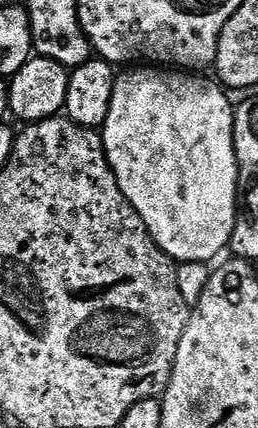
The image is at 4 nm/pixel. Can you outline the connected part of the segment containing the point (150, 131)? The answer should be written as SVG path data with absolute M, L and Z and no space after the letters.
M132 67L115 78L110 99L110 111L102 126L104 154L108 157L108 165L116 177L118 187L126 195L126 199L136 208L136 213L144 220L148 234L154 238L157 247L171 257L173 262L186 261L211 262L211 257L219 255L223 249L229 248L232 232L236 226L236 148L232 142L233 102L228 102L229 94L215 80L207 81L207 76L193 75L188 71L173 71L168 67Z

